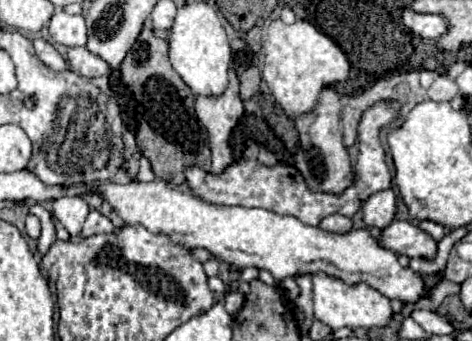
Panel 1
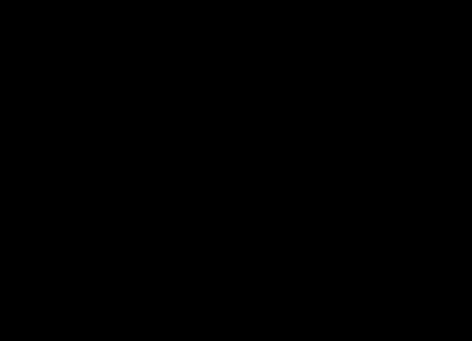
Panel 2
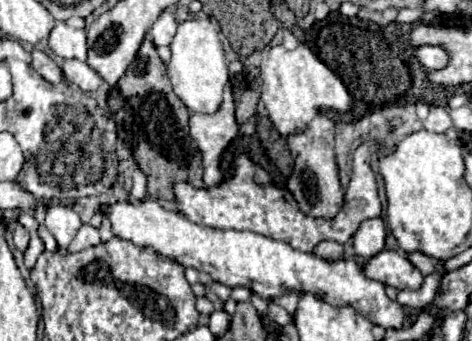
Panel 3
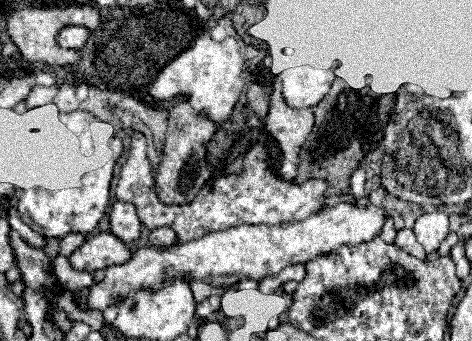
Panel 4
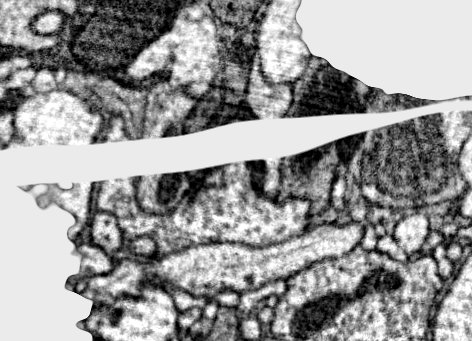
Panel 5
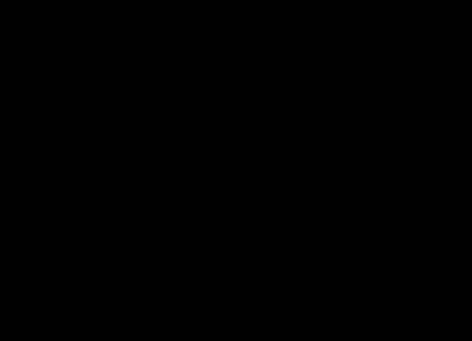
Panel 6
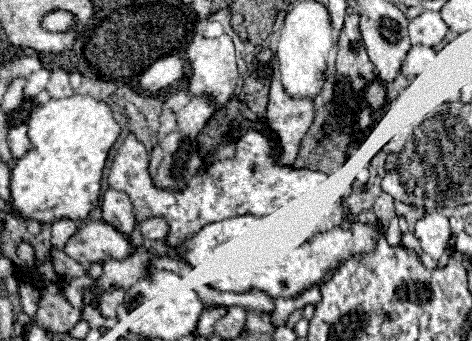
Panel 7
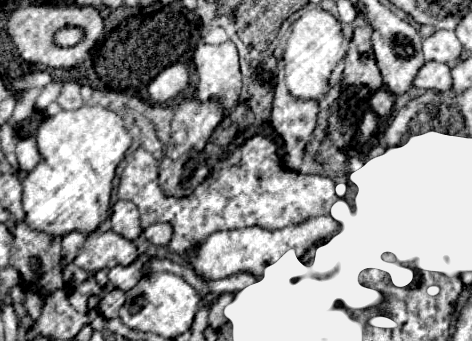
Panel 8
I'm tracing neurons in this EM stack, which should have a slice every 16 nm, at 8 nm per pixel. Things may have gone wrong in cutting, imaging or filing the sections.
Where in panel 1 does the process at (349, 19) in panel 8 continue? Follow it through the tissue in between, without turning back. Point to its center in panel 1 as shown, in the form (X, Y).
(161, 18)

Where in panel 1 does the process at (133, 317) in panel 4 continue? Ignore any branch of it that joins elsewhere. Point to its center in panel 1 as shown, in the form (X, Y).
(355, 306)

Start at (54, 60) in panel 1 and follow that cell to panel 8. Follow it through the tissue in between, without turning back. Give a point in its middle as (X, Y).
(465, 75)

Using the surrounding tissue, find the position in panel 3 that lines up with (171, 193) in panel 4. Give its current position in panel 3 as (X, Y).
(325, 205)

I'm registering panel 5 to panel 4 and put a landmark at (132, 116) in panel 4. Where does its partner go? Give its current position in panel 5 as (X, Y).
(110, 95)

